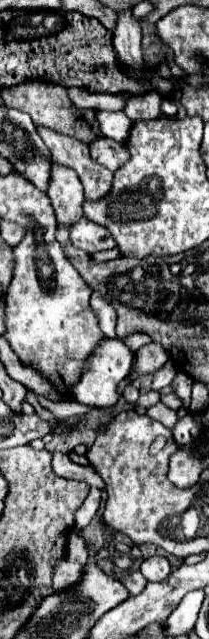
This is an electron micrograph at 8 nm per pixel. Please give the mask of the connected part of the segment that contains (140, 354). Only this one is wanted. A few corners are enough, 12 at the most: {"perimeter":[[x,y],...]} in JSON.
{"perimeter":[[159,343],[143,345],[135,353],[131,373],[117,393],[141,375],[157,371],[167,359]]}

